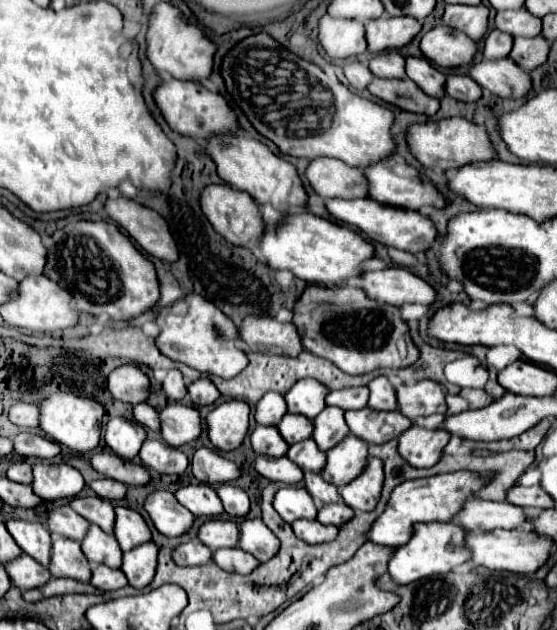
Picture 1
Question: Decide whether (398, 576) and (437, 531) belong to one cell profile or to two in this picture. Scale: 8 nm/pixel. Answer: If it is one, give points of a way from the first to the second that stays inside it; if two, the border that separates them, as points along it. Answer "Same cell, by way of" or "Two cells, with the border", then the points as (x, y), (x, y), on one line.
Same cell, by way of (399, 575), (424, 557)

